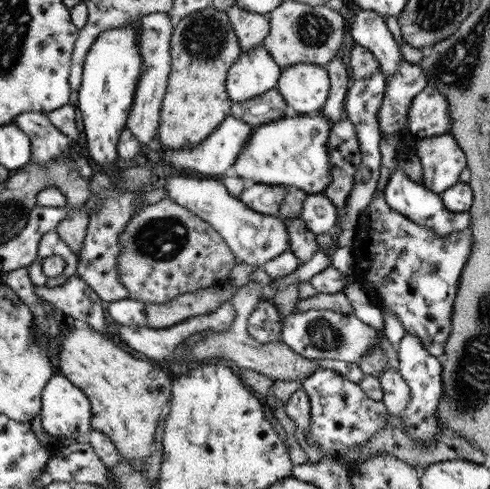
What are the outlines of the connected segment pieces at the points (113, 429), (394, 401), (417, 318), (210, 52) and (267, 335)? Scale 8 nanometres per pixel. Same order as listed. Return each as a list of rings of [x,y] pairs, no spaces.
[[[71,326],[68,334],[63,336],[59,364],[56,374],[64,375],[73,382],[91,403],[91,429],[102,432],[118,448],[122,459],[131,463],[131,466],[140,471],[148,464],[148,458],[156,440],[156,429],[163,416],[169,409],[171,394],[171,379],[166,368],[160,364],[135,358],[127,348],[106,338],[94,329],[76,329]]]
[[[386,369],[378,377],[384,390],[381,402],[388,413],[398,417],[408,405],[410,388],[399,371],[394,369]]]
[[[385,193],[374,194],[370,205],[362,211],[358,221],[357,234],[353,248],[356,265],[365,289],[377,301],[377,305],[384,304],[394,316],[401,320],[405,332],[418,336],[422,346],[436,357],[444,355],[445,344],[451,332],[451,316],[454,299],[459,289],[462,269],[470,257],[474,234],[468,228],[459,232],[452,232],[448,236],[436,236],[434,230],[418,226],[397,210],[386,203]]]
[[[213,6],[188,14],[173,27],[170,41],[171,73],[167,82],[162,106],[160,108],[160,126],[158,138],[164,147],[174,150],[192,148],[206,140],[220,126],[221,122],[231,114],[232,99],[226,92],[226,79],[229,69],[243,54],[227,11]]]
[[[263,297],[247,320],[247,331],[254,340],[262,344],[278,343],[281,319],[282,315],[270,297]]]

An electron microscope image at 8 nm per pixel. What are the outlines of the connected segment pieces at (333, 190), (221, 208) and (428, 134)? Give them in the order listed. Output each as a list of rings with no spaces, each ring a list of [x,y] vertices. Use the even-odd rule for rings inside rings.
[[[344,118],[334,123],[328,136],[332,182],[322,193],[337,208],[345,207],[354,186],[354,174],[361,163],[361,146],[354,123]]]
[[[181,175],[166,179],[166,189],[170,200],[200,216],[217,230],[239,262],[247,262],[262,267],[266,262],[290,251],[287,228],[277,215],[260,214],[252,210],[239,198],[227,192],[219,179],[199,179],[195,175]]]
[[[432,85],[412,99],[408,110],[409,132],[420,143],[432,140],[440,134],[450,133],[448,99]]]

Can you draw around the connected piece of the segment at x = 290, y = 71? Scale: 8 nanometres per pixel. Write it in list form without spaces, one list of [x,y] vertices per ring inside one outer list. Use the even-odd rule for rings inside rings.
[[[298,64],[281,70],[276,88],[297,113],[314,114],[324,108],[330,92],[330,77],[324,67]]]

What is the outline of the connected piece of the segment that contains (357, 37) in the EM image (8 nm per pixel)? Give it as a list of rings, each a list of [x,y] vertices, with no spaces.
[[[362,9],[354,16],[350,32],[355,44],[366,47],[378,60],[386,80],[390,79],[404,58],[384,17],[372,9]]]

